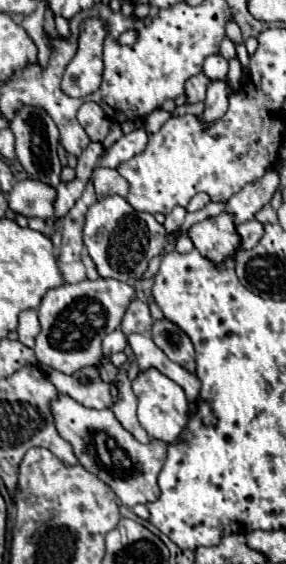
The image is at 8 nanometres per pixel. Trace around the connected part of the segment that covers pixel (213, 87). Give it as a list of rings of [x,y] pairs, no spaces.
[[[217,78],[211,80],[207,86],[207,98],[205,98],[205,112],[201,114],[201,120],[205,122],[215,122],[227,112],[229,106],[229,96],[231,96],[231,86],[227,78]]]

